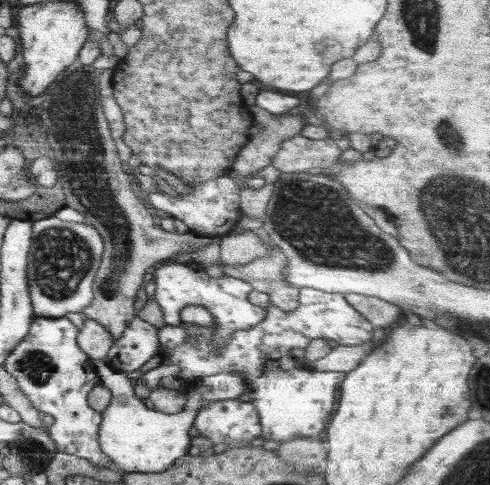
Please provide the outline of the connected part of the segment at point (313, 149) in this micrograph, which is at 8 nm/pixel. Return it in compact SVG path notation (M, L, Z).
M296 134L296 136L282 141L277 156L272 157L271 165L282 173L299 173L308 171L310 168L321 168L326 172L328 167L336 164L341 152L340 147L330 136L326 139L315 140Z

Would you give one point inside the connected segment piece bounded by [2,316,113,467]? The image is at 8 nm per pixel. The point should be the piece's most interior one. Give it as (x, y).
(56, 376)

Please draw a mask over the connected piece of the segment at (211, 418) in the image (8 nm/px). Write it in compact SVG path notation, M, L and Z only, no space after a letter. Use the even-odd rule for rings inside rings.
M244 398L206 402L196 414L193 425L214 445L251 441L261 434L258 410Z

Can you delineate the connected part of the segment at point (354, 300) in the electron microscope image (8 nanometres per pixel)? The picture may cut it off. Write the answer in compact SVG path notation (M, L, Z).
M346 293L344 298L374 327L393 327L404 313L399 306L376 297Z

